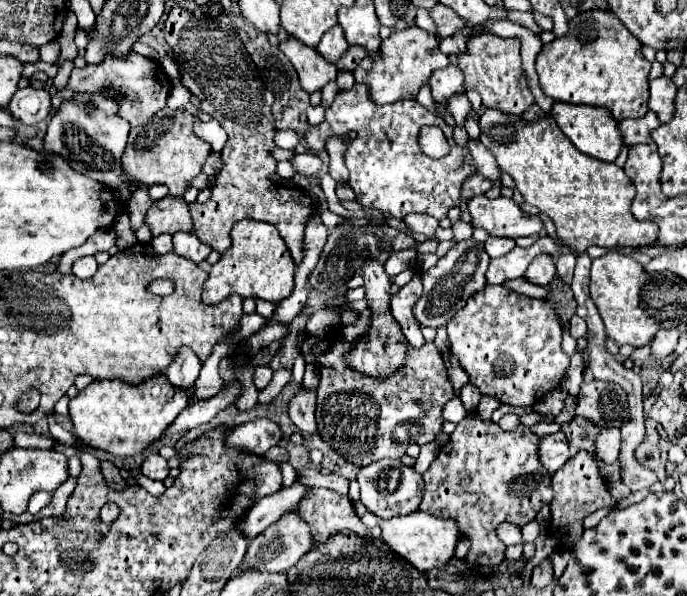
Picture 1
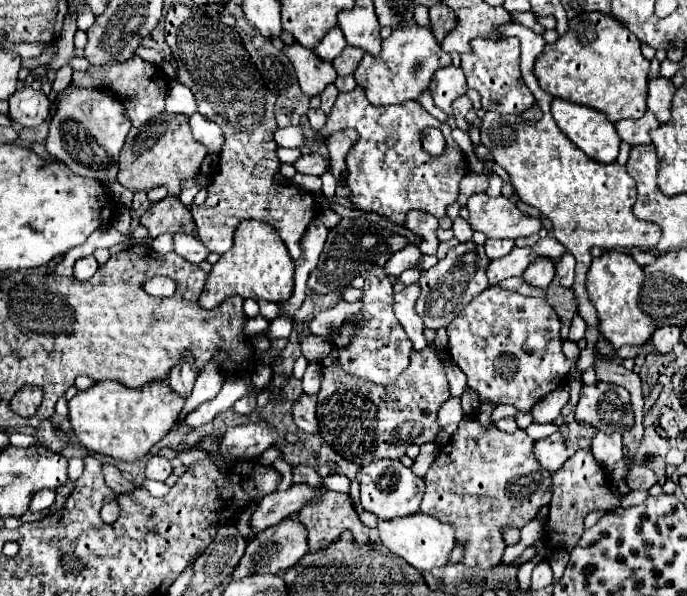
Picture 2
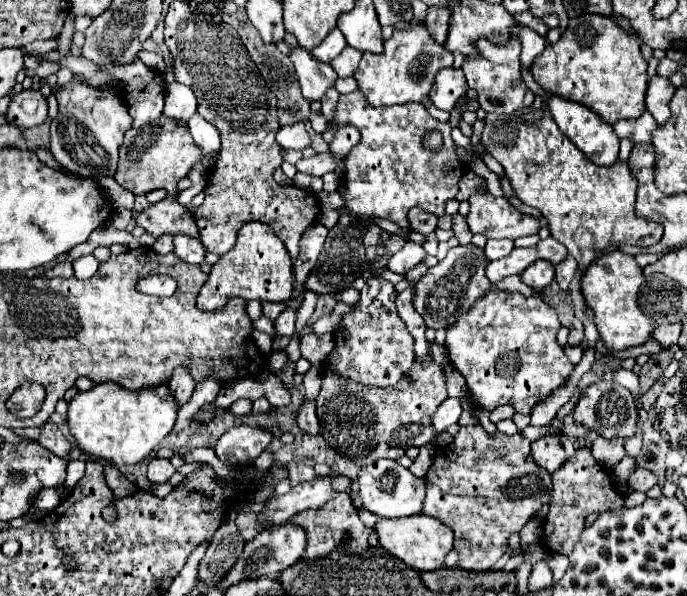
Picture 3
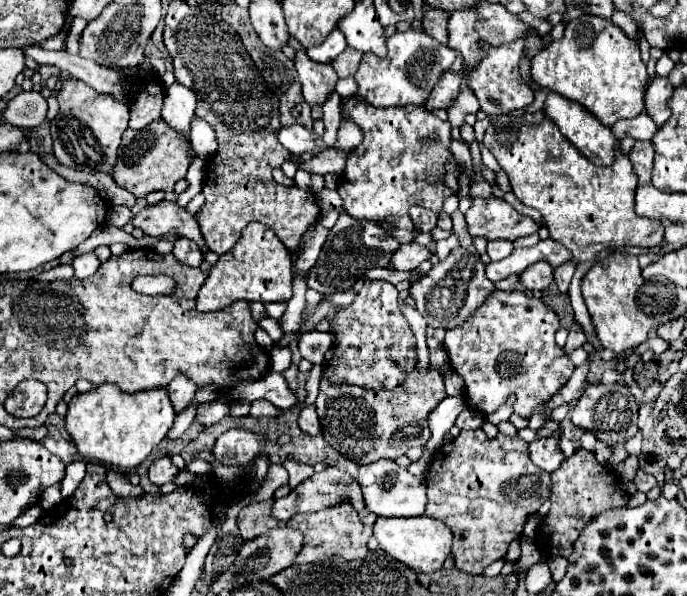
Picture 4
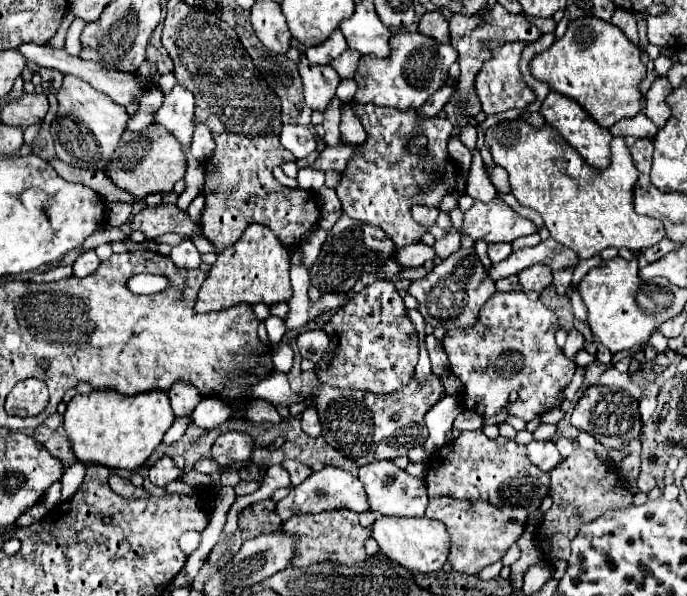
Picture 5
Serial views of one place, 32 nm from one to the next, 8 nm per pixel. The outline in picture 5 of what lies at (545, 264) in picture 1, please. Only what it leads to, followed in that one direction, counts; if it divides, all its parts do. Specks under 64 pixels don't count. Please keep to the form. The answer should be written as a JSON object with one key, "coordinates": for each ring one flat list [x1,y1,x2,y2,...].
{"coordinates":[[536,264,532,268,524,268,518,274,518,282,524,292,542,292,552,282,552,270,544,268,544,264]]}

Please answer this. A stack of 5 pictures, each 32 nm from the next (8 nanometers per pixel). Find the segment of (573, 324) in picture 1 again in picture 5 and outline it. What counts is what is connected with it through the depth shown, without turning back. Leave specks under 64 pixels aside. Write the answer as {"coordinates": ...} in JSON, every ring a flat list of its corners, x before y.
{"coordinates":[[572,328,572,332,568,334,568,340,566,340,564,348,562,348,562,354,564,354,566,358,574,360,576,352,578,352,578,350,582,350,582,348,584,348,584,336,582,336,576,328]]}

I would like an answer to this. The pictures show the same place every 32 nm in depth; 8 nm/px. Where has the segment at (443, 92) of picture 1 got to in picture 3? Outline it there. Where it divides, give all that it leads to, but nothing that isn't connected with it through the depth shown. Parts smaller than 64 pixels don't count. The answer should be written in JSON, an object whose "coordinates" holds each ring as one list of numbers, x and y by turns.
{"coordinates":[[446,68,446,70,440,70,440,76,436,76,436,84,432,86,432,92,430,92,430,102,436,108,452,108,464,92,466,92,464,72]]}

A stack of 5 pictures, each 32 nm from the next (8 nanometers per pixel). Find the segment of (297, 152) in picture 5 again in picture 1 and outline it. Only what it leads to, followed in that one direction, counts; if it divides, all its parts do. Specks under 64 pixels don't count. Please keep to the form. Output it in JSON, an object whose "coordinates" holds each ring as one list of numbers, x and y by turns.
{"coordinates":[[290,128,278,130,276,136,274,136,276,146,278,146,278,148,288,148,288,150,294,150,294,148,300,144,300,140,302,140,302,136,300,136,296,130,290,130]]}

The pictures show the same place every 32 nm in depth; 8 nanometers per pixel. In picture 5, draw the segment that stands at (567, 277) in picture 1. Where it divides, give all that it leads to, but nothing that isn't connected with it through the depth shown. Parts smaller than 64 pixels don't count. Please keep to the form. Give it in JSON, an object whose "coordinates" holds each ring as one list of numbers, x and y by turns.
{"coordinates":[[568,268,556,272,556,274,554,274,554,280,552,280,552,284,554,284,554,288,556,288,558,294,564,294,570,282,572,282,572,272,568,272]]}

